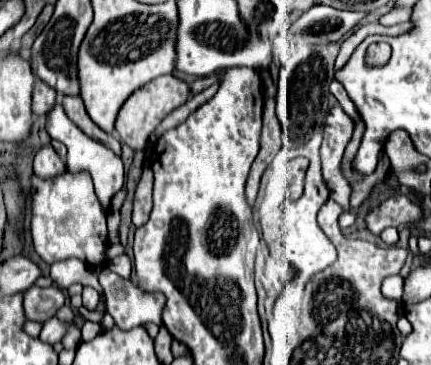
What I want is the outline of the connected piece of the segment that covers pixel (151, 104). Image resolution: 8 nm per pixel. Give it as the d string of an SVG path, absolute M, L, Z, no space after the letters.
M163 75L157 77L155 81L151 81L151 85L145 85L143 89L135 91L129 99L127 105L123 105L123 109L119 111L119 117L115 121L115 129L121 137L121 141L125 145L129 145L131 149L139 149L143 151L147 147L147 139L151 137L151 133L157 129L157 125L179 105L183 105L187 99L191 97L191 87L177 79L175 75Z

